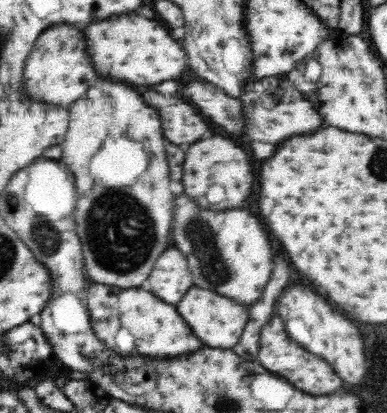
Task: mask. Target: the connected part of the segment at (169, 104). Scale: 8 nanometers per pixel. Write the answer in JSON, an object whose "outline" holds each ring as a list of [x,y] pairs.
{"outline":[[[145,91],[143,95],[161,111],[163,131],[169,142],[195,143],[209,131],[207,121],[197,113],[195,106],[185,103],[181,97],[163,97],[159,91]]]}

